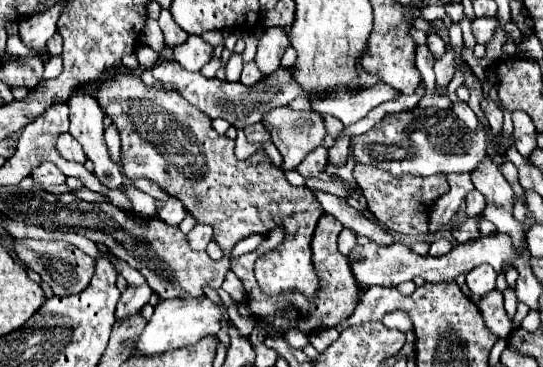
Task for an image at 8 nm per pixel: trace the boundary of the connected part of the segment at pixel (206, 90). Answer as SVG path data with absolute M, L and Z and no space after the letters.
M175 60L157 62L153 66L153 76L155 80L163 80L165 84L175 84L181 96L193 106L201 108L201 112L205 112L209 118L225 118L231 126L239 130L249 124L259 122L269 110L277 106L285 106L301 94L309 96L309 92L301 92L301 86L297 84L297 80L293 80L293 68L277 68L277 72L265 76L253 88L241 82L221 82L217 78L205 78L199 72L187 72Z

